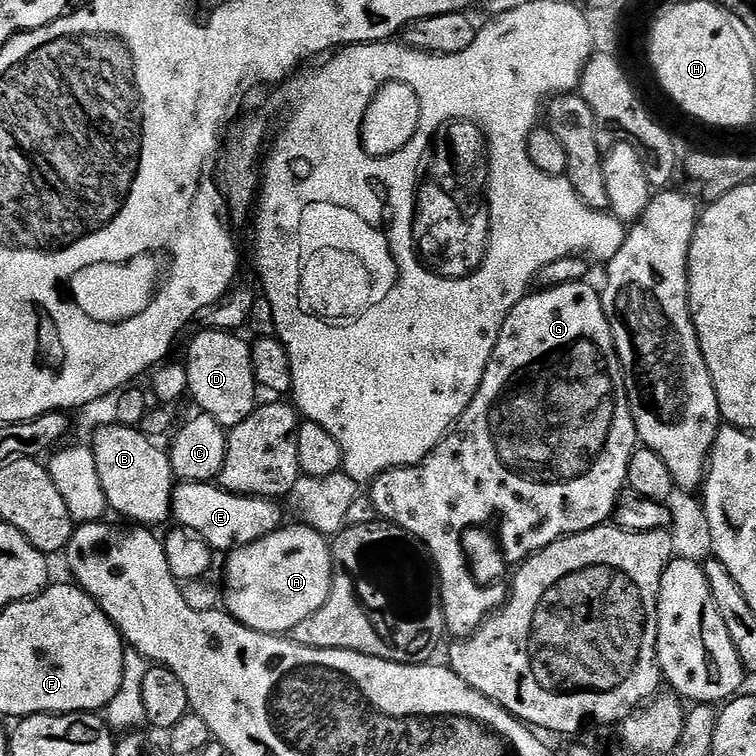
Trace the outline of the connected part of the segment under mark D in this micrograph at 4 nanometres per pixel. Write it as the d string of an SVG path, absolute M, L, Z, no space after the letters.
M203 330L188 344L187 395L197 404L203 415L217 420L225 430L230 430L258 407L258 385L252 369L249 341L239 340L239 335L228 330Z

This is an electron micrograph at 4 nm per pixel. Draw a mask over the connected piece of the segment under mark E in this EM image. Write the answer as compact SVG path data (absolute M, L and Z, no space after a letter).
M180 482L172 489L171 519L181 529L199 536L217 553L228 554L237 548L245 548L256 540L268 536L281 527L280 508L275 499L262 496L239 496L227 492L212 482L193 484Z

